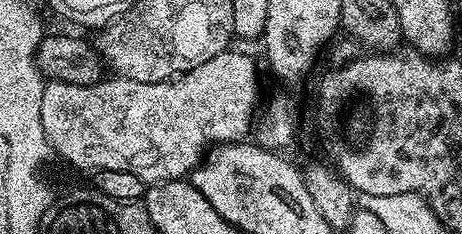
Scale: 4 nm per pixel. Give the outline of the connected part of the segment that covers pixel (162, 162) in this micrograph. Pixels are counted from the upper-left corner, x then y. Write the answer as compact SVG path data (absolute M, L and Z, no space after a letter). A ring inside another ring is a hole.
M228 51L221 55L213 55L209 63L201 63L201 67L193 67L193 71L180 73L157 83L137 83L133 79L125 79L118 75L110 79L104 79L95 85L70 85L60 81L47 81L41 95L41 127L45 127L47 143L56 154L60 153L71 165L79 169L108 169L111 173L132 173L140 177L146 183L158 183L160 181L177 181L186 178L199 166L205 156L205 151L224 143L239 143L244 140L247 132L252 132L253 122L256 120L255 104L259 101L259 73L255 70L255 61L247 53L234 53Z

